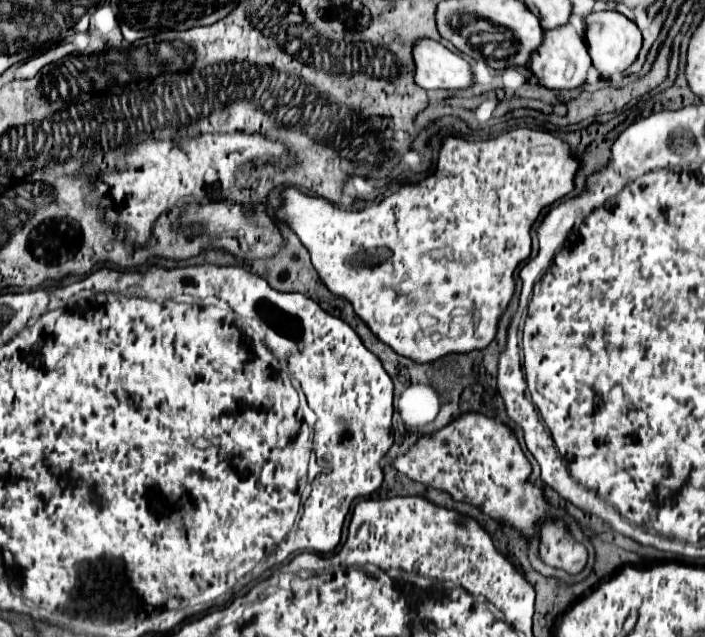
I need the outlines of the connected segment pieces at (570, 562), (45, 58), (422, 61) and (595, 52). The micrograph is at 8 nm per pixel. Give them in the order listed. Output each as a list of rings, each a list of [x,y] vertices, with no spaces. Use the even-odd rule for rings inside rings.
[[[562,521],[544,523],[540,555],[548,565],[562,567],[568,573],[582,571],[582,567],[586,565],[586,559],[588,559],[584,545],[576,543],[566,533],[566,527]]]
[[[60,45],[60,47],[52,49],[52,51],[48,51],[46,55],[42,55],[42,57],[30,59],[30,61],[26,61],[26,63],[22,63],[22,65],[18,67],[18,75],[20,75],[22,79],[30,79],[30,77],[34,77],[34,75],[44,67],[44,65],[56,61],[58,57],[64,57],[64,55],[70,53],[72,49],[74,49],[72,45]]]
[[[416,41],[414,61],[414,79],[422,89],[470,89],[476,83],[472,65],[438,41]]]
[[[600,11],[600,13],[592,13],[586,19],[586,43],[594,67],[602,73],[604,79],[610,79],[612,75],[624,73],[638,59],[642,47],[642,35],[640,29],[622,13]]]

